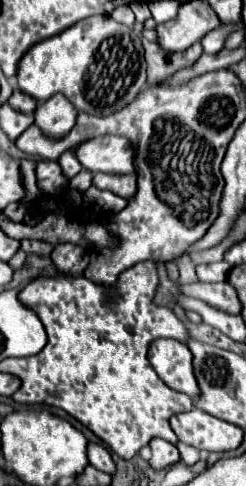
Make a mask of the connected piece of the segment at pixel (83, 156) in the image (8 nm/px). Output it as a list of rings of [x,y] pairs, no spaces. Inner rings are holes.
[[[99,136],[83,142],[75,148],[75,156],[81,166],[89,172],[111,172],[111,174],[133,174],[133,152],[131,142],[121,136]]]

